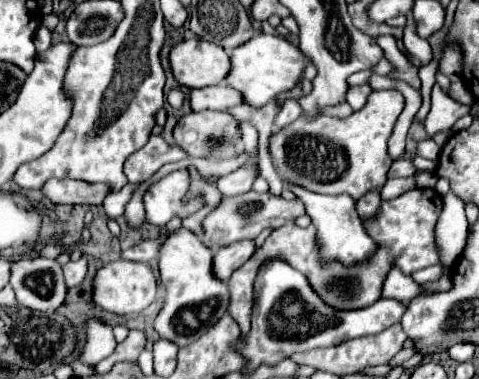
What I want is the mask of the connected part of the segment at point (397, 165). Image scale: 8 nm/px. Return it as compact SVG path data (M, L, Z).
M398 159L392 163L388 177L414 177L418 173L418 169L412 165L412 161L408 159Z

